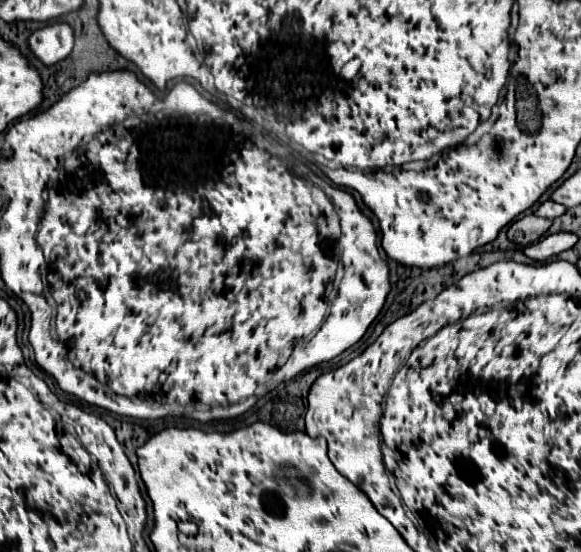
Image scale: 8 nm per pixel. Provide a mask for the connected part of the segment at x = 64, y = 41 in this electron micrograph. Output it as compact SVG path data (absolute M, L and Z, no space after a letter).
M66 22L48 24L40 30L36 30L28 40L32 52L46 64L56 64L58 60L64 60L74 46L74 30Z

